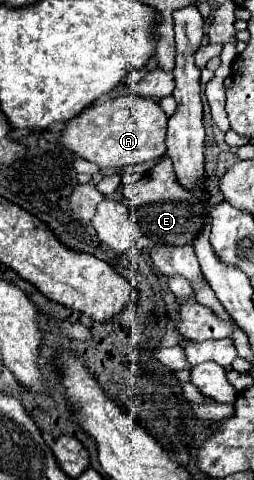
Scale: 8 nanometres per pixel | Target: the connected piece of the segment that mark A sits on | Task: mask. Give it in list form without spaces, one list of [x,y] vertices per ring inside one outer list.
[[[142,95],[106,99],[104,103],[92,105],[84,109],[78,117],[70,119],[58,143],[66,151],[92,161],[98,167],[114,169],[140,165],[162,157],[162,149],[166,149],[166,121],[168,117],[156,99],[148,99]]]

